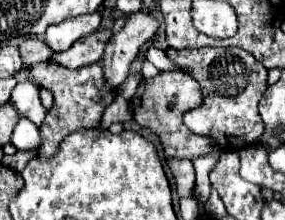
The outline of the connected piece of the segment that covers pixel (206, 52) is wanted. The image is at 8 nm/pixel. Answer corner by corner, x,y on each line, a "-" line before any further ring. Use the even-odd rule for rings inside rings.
203,47
203,49
167,49
167,55
171,61
175,61
181,67
187,67
189,73
201,83
203,91
203,105
197,113
185,113
185,125
197,133
197,135
213,135
217,145
223,151
241,151
247,145
259,143
263,123
257,113
257,103
263,97
267,89
267,69
257,63
257,59
243,51
241,47

